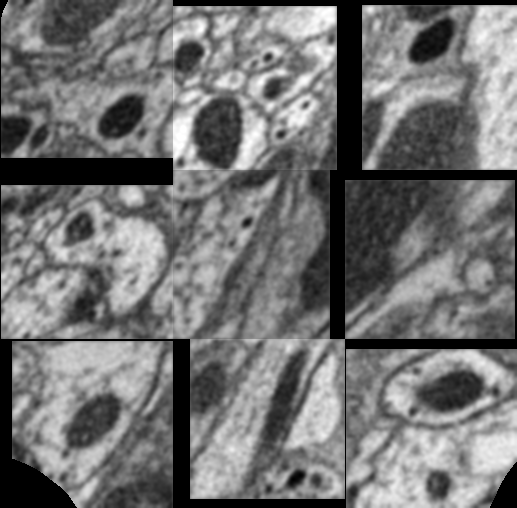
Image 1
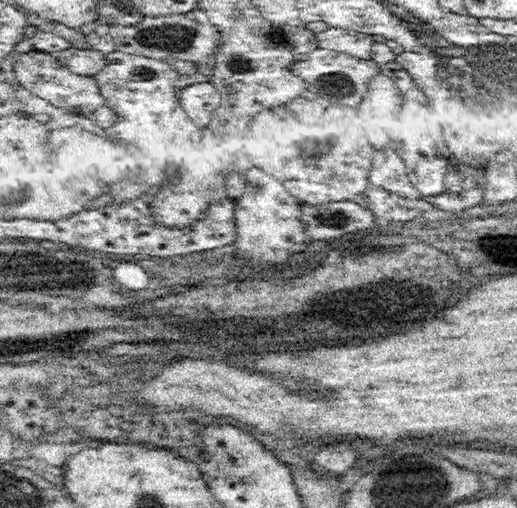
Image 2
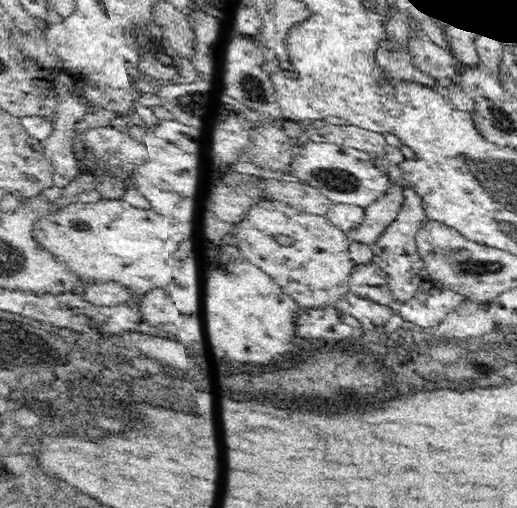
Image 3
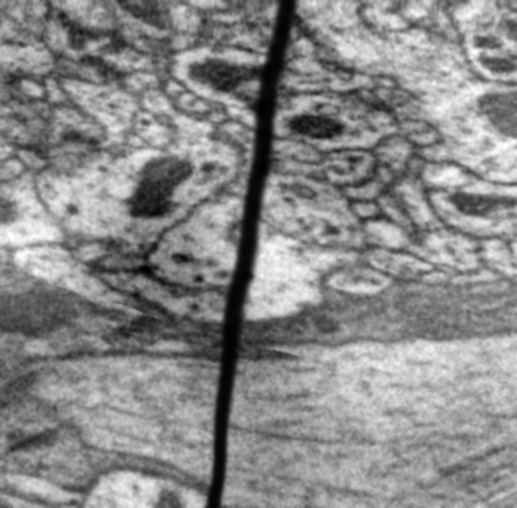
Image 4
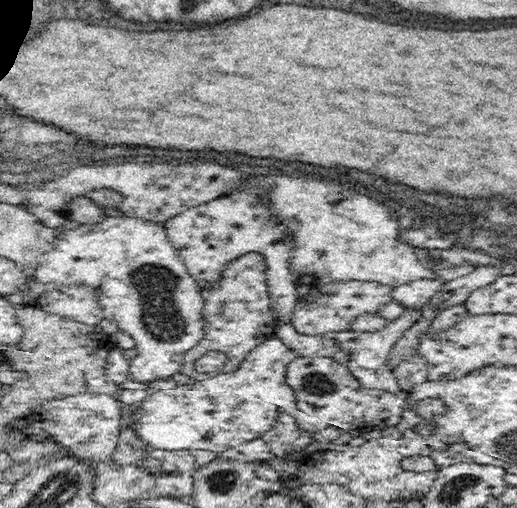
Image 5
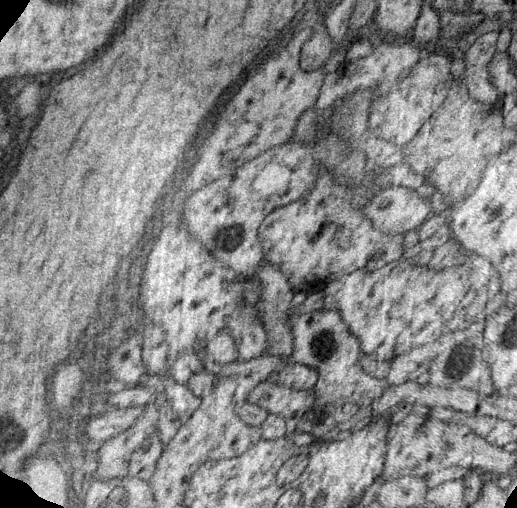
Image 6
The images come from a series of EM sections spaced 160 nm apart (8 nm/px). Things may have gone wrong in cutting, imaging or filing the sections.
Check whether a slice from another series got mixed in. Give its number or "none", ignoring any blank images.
none

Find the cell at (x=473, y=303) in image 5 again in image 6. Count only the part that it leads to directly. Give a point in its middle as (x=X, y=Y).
(x=141, y=461)

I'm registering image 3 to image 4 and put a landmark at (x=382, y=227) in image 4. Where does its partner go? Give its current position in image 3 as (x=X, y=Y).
(x=367, y=282)

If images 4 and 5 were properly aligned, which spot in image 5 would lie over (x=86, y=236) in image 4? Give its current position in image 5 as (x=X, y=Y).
(x=100, y=237)

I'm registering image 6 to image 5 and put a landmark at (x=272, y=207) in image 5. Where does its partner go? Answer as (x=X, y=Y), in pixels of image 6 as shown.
(x=215, y=209)

